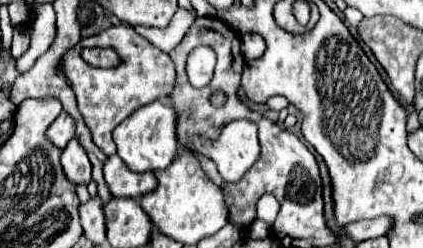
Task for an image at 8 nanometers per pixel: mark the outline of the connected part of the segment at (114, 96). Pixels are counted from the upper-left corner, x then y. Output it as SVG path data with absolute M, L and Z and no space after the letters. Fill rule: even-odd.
M120 24L112 26L96 36L82 38L74 48L70 48L64 54L64 68L66 68L66 78L72 82L72 90L78 100L78 110L86 122L86 126L92 132L94 144L106 154L112 156L116 154L116 146L112 142L112 130L134 110L140 106L146 106L154 100L168 98L174 88L176 80L176 70L174 62L170 60L168 54L156 52L148 40L144 40L134 27ZM113 47L120 58L120 64L116 68L94 68L86 64L80 56L82 48Z

